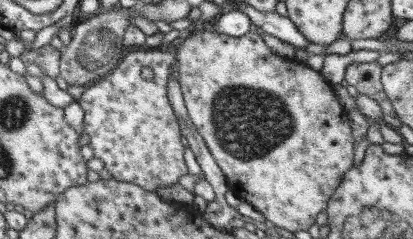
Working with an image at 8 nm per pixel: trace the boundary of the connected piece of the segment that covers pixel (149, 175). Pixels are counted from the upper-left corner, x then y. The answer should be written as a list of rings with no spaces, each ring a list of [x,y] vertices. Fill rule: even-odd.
[[[156,48],[150,51],[133,51],[124,57],[120,64],[105,79],[95,82],[84,89],[78,103],[84,112],[84,131],[89,136],[89,146],[95,158],[99,158],[115,180],[131,182],[154,192],[158,188],[177,184],[181,176],[187,174],[187,165],[183,159],[183,138],[178,116],[168,97],[171,65],[176,62],[173,52],[162,52]],[[143,68],[153,71],[153,78],[147,80],[141,75]]]

